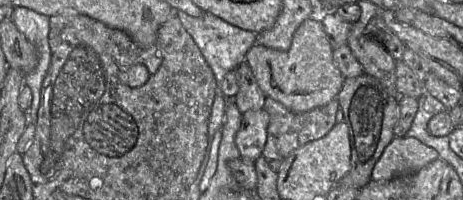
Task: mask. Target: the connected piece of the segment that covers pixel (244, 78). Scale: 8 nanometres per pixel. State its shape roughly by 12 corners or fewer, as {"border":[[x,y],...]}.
{"border":[[246,61],[236,68],[239,90],[235,103],[243,114],[265,107]]}

